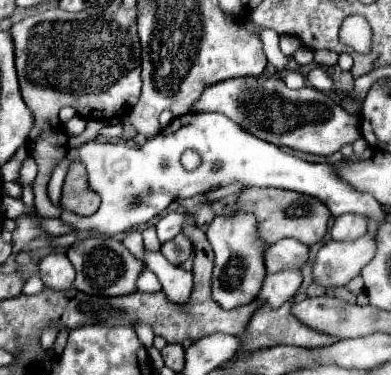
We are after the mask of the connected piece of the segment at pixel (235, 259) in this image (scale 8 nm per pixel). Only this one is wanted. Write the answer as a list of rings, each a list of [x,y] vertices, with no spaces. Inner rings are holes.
[[[251,213],[241,215],[219,215],[207,227],[207,239],[215,253],[215,269],[213,269],[213,301],[223,309],[235,309],[251,303],[263,283],[265,265],[263,251],[265,243],[257,241],[257,221]]]

